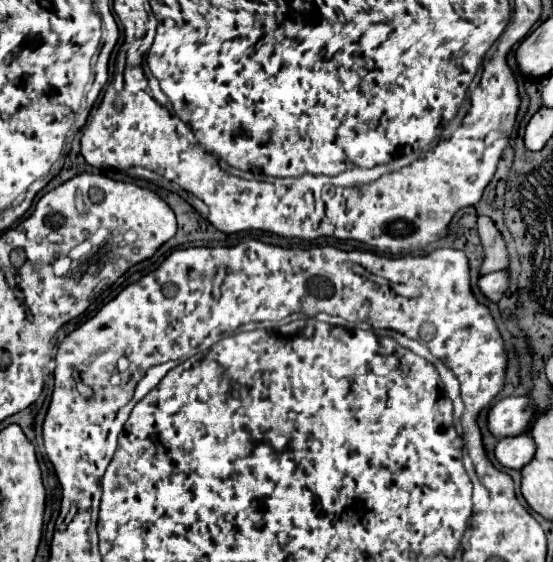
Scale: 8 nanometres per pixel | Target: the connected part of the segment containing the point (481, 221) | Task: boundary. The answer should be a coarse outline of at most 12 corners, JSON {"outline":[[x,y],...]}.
{"outline":[[478,216],[484,248],[480,274],[504,270],[508,250],[488,216]]}

